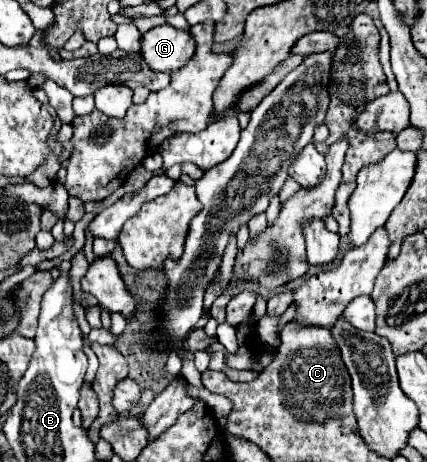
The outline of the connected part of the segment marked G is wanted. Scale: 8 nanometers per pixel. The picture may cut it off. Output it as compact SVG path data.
M162 24L142 36L142 56L156 72L176 72L194 56L196 42L188 30Z

